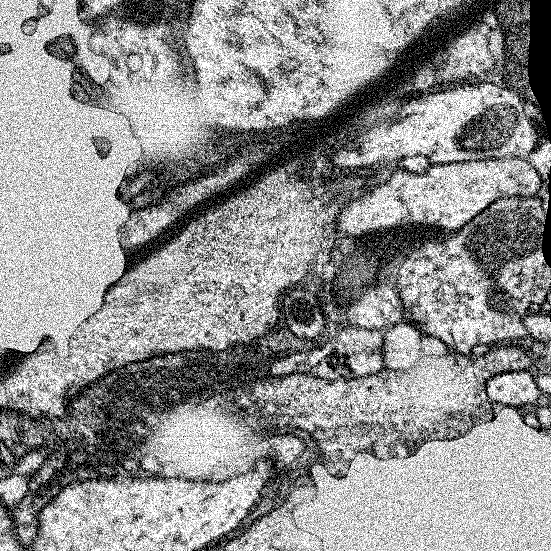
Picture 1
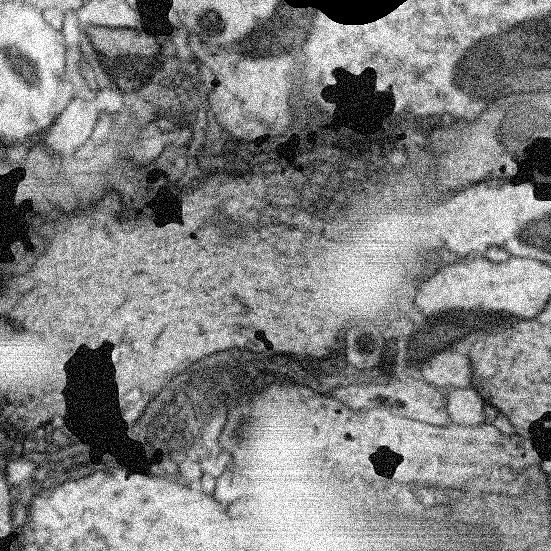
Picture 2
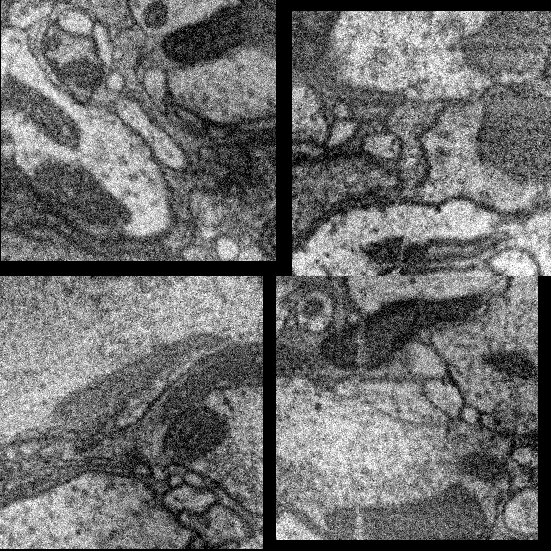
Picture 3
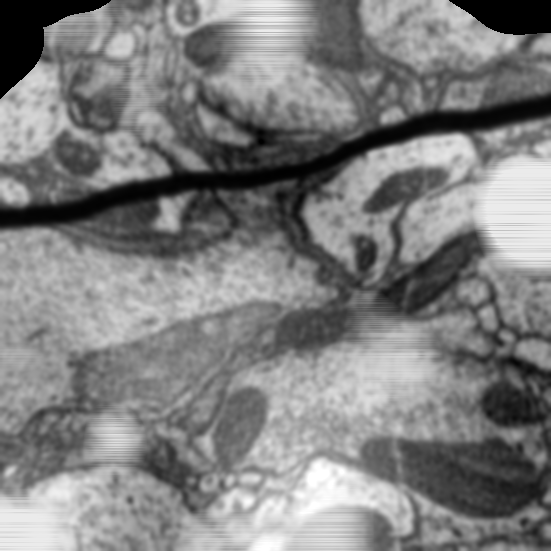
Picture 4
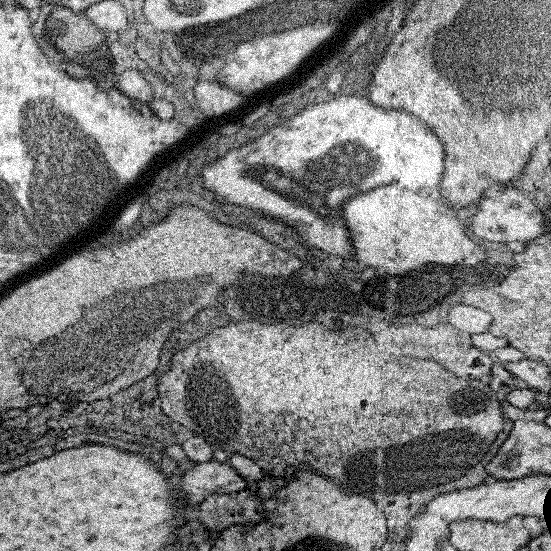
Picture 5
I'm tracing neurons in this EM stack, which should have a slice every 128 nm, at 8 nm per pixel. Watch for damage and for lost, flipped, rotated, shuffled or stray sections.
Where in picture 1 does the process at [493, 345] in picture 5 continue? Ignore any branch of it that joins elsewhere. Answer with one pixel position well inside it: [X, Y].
[402, 348]

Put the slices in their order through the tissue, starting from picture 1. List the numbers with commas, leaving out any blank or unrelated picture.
1, 2, 3, 4, 5

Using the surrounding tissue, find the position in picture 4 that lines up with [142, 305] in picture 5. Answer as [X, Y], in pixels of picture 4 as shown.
[190, 334]

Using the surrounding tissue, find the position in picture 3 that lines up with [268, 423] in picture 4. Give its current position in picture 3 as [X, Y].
[215, 446]

